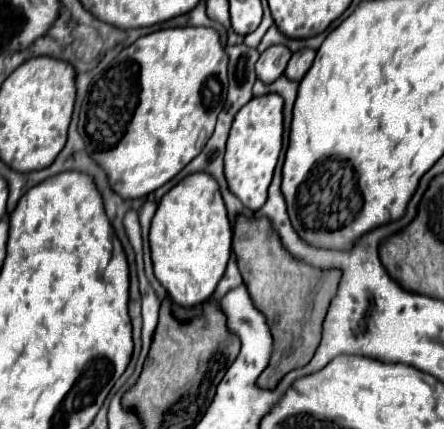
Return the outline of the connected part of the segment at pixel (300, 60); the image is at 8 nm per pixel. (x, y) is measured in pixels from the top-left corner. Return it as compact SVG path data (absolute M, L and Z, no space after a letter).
M302 49L302 51L294 53L288 67L286 67L286 71L284 71L286 79L300 81L308 73L308 69L312 67L314 57L316 57L316 51L312 51L312 49Z

